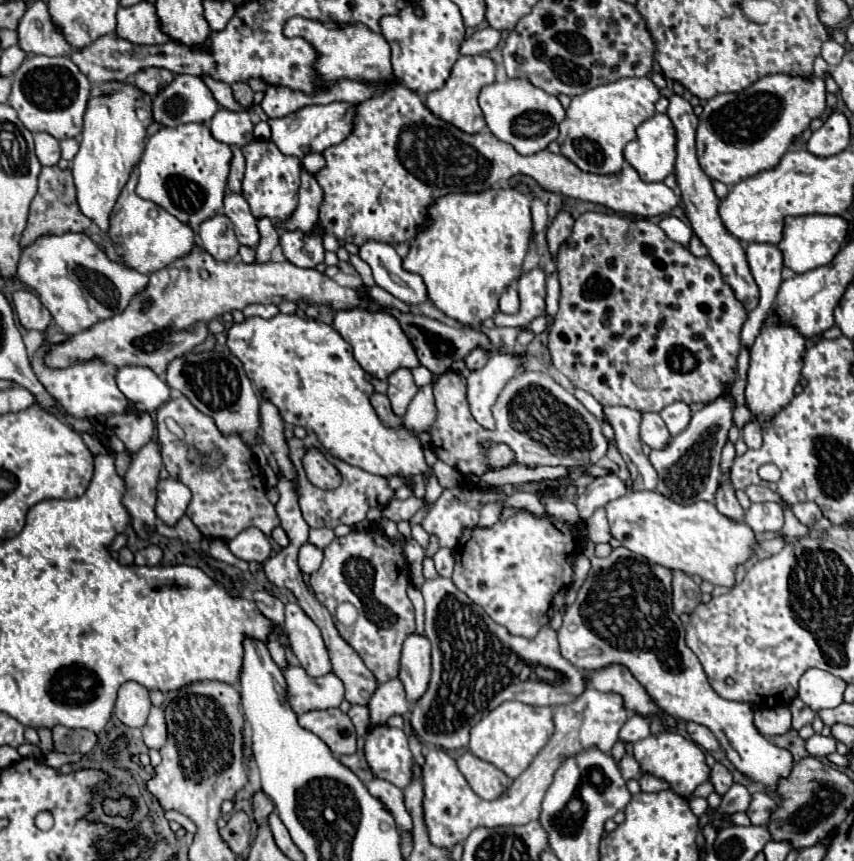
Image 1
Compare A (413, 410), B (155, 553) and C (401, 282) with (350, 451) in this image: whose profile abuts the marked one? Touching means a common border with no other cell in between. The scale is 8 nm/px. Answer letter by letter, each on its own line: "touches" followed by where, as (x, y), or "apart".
A: touches (410, 431)
B: apart
C: apart

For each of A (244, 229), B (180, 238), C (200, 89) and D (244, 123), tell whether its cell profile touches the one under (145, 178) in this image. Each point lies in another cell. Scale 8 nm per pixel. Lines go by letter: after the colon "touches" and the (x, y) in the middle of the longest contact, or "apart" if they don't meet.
A: touches (223, 200)
B: touches (160, 205)
C: touches (184, 123)
D: touches (216, 138)

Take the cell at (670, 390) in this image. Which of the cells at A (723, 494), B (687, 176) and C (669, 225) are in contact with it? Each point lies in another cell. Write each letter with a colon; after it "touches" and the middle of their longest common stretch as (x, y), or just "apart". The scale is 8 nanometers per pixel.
A: apart
B: touches (727, 282)
C: touches (670, 238)

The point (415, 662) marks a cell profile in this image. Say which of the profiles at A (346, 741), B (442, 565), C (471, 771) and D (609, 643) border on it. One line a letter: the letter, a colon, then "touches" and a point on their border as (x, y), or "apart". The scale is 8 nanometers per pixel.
A: apart
B: apart
C: apart
D: apart

